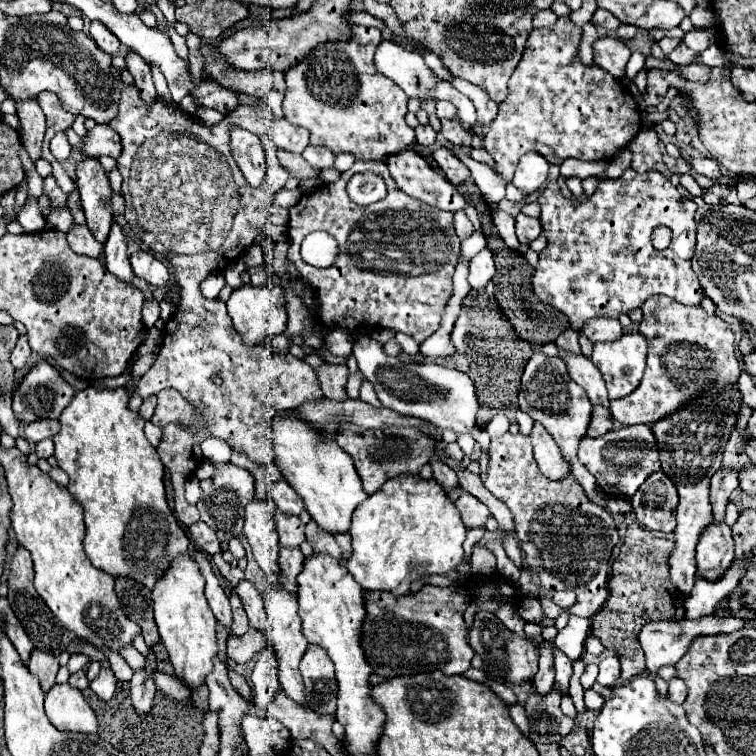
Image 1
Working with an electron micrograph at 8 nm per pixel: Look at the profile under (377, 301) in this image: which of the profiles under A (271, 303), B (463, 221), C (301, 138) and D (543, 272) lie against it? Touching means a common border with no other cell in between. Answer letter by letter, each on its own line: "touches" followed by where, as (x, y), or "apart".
A: apart
B: touches (454, 227)
C: apart
D: apart

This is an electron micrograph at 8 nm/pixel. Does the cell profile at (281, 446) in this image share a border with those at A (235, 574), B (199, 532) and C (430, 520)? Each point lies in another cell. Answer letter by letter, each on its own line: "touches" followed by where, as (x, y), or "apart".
A: apart
B: apart
C: touches (355, 510)

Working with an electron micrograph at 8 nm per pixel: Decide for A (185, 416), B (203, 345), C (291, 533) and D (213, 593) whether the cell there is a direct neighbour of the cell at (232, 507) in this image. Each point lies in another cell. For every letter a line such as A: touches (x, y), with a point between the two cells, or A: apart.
A: apart
B: touches (198, 512)
C: apart
D: apart

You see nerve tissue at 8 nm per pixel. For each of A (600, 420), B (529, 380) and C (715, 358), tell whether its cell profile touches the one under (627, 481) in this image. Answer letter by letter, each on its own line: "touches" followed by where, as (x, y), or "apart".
A: touches (599, 435)
B: touches (589, 471)
C: touches (637, 424)

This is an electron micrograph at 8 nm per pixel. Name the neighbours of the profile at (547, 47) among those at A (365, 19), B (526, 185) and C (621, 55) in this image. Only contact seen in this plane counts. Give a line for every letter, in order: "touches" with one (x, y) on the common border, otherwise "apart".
A: apart
B: touches (544, 158)
C: touches (607, 72)

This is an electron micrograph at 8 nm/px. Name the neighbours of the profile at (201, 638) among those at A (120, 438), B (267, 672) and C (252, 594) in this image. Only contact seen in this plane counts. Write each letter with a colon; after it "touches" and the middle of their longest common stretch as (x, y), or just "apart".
A: touches (168, 568)
B: apart
C: apart

